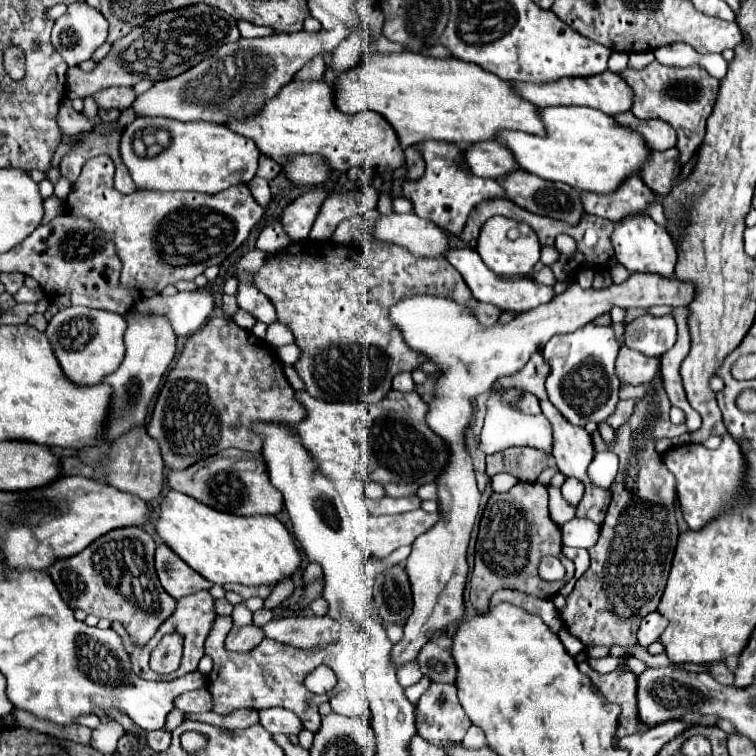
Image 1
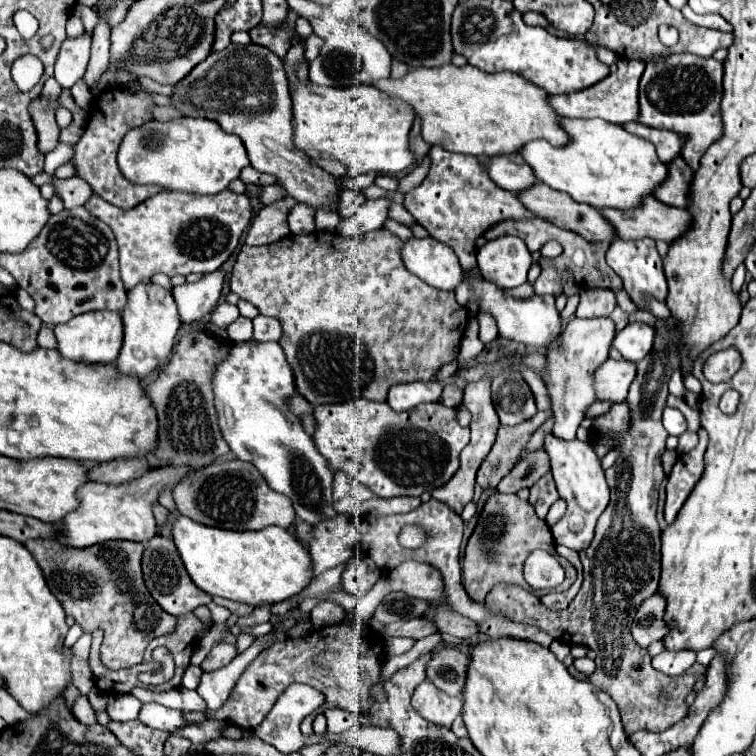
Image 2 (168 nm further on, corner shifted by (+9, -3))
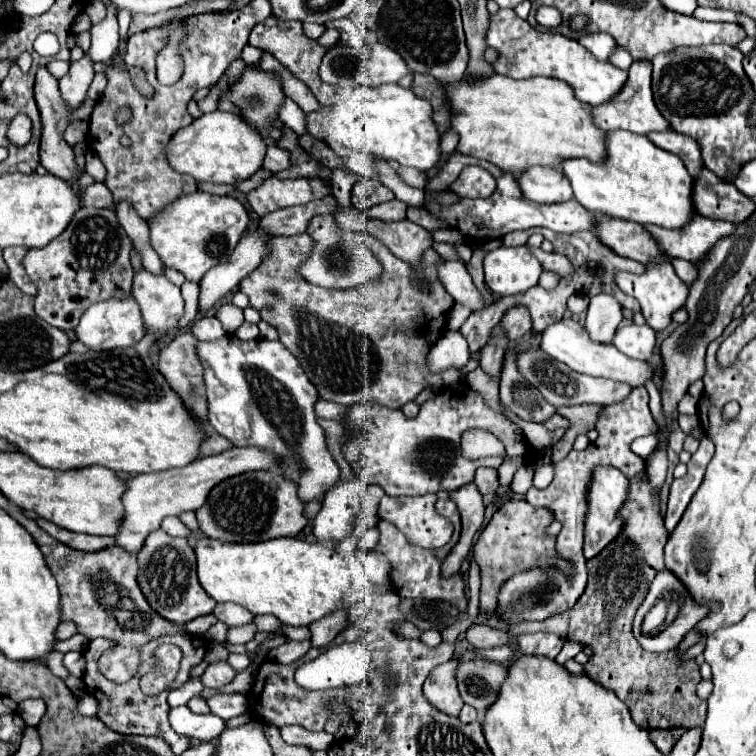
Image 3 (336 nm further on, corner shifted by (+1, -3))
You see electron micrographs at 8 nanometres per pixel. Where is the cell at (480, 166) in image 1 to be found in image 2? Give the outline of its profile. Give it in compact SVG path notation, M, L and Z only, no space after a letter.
M493 156L485 162L485 168L491 180L509 192L521 192L535 186L539 180L533 174L533 168L517 156Z

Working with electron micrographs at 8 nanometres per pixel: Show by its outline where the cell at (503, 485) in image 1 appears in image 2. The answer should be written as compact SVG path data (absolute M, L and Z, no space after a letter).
M541 448L539 452L533 452L529 458L523 458L497 486L499 492L519 492L521 488L531 488L533 482L537 482L545 472L549 470L549 456Z

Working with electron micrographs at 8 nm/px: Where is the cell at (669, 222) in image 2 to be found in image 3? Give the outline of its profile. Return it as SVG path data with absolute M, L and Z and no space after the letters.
M697 214L689 220L689 224L685 224L685 228L667 230L645 226L645 230L657 240L659 248L667 256L697 262L715 246L717 240L735 232L735 226L731 222L709 220Z

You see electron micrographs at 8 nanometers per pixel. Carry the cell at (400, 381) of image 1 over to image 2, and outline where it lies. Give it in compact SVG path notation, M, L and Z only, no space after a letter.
M409 382L409 384L397 384L389 390L387 404L395 412L407 412L413 410L419 404L425 402L437 402L443 392L441 382Z

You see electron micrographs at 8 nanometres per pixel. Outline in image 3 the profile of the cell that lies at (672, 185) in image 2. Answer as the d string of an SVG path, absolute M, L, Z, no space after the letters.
M703 168L695 178L693 208L701 216L739 224L751 216L755 204L731 182L725 182L707 168Z

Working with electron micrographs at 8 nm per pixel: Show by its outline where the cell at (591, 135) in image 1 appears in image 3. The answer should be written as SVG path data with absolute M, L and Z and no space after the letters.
M617 130L605 136L607 154L601 162L585 158L569 158L561 162L563 174L569 178L573 198L589 212L603 212L613 218L655 224L663 228L681 228L695 214L691 202L693 178L685 164L671 152L657 148L647 136Z

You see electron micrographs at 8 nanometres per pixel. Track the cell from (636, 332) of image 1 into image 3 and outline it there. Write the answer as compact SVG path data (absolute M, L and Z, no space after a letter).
M631 324L631 326L619 328L613 338L613 344L617 346L619 352L623 352L629 358L649 360L655 350L655 330L649 328L647 324L643 326Z

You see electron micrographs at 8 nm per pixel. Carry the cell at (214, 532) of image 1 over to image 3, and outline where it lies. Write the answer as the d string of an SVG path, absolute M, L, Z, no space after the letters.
M203 536L195 544L197 576L203 590L217 602L235 602L253 614L275 614L283 624L309 626L313 620L327 616L339 608L343 594L351 588L351 572L347 560L329 544L309 544L299 538L273 538L265 542L219 542Z

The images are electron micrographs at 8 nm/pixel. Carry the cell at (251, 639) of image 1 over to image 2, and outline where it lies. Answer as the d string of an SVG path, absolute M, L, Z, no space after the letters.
M217 644L217 646L209 652L209 656L203 660L203 664L201 664L203 672L213 672L213 670L219 670L219 668L227 666L227 664L237 656L235 650L237 650L237 648L231 646L231 644Z

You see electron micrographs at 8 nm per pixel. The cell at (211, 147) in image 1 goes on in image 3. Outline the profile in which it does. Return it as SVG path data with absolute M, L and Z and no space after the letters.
M215 110L193 120L193 124L177 130L165 146L165 156L175 172L189 174L197 182L235 184L249 178L261 168L265 142L245 120L241 120L241 116Z

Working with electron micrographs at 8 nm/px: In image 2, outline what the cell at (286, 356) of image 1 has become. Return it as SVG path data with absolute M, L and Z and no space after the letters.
M251 342L231 344L229 354L215 364L213 370L213 396L215 396L215 410L219 418L219 428L229 444L231 452L239 460L251 460L251 464L265 476L267 484L275 490L291 498L295 514L309 524L317 524L319 520L333 518L333 472L327 460L317 452L313 438L305 432L303 422L299 416L291 414L289 398L297 394L293 370L285 360L285 354L277 342L257 342L251 348Z

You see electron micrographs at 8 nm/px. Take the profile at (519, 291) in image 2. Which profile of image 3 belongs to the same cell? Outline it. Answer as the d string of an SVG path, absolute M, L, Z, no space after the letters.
M513 306L505 312L501 320L501 328L507 334L511 342L517 342L517 338L531 332L531 316L525 306Z

